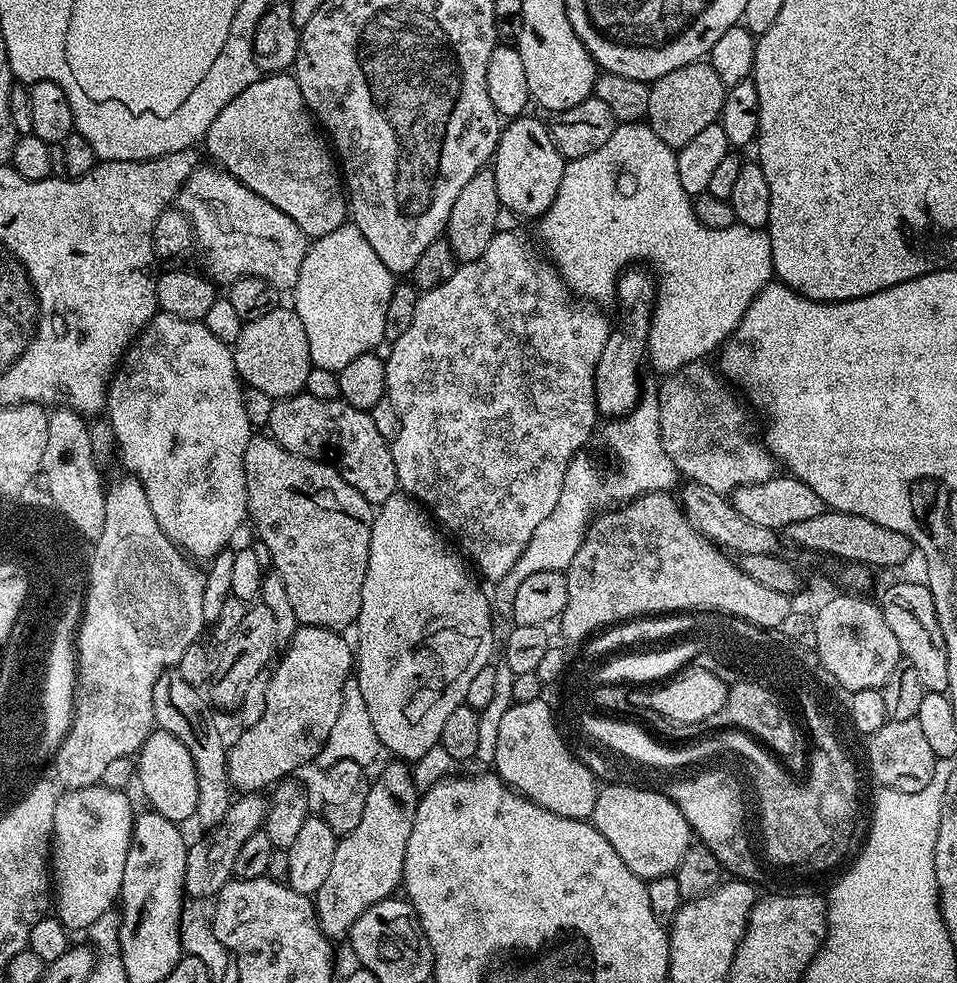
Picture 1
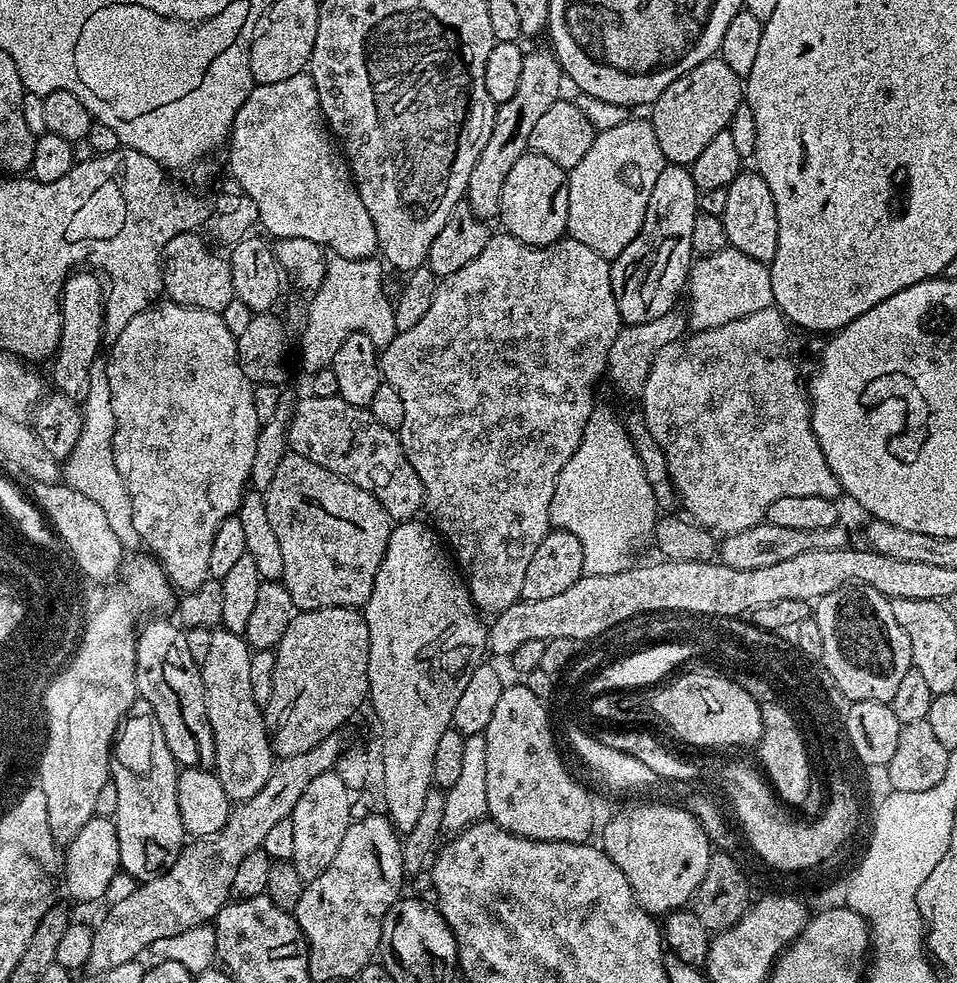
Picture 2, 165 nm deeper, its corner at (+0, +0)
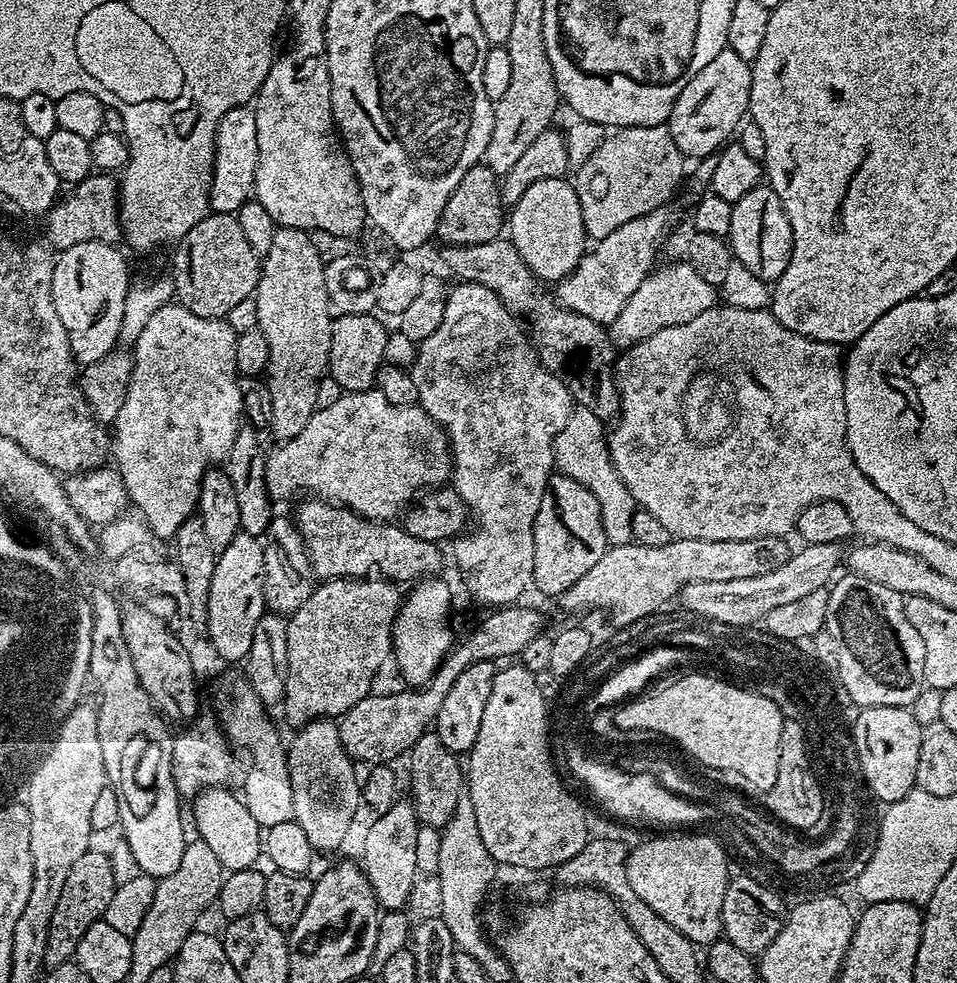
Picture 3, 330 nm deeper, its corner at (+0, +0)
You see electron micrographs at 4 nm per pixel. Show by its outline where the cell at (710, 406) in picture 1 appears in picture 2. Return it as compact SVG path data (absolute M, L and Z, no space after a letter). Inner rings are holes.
M773 306L766 310L758 310L758 314L746 314L746 318L726 322L726 326L696 330L670 342L670 346L662 346L662 350L658 350L654 358L654 366L650 366L650 374L642 389L642 397L644 396L642 419L666 458L668 473L672 485L676 487L679 503L681 505L684 503L683 511L700 527L709 529L713 533L741 532L761 523L768 515L768 507L771 503L778 502L778 498L813 497L836 500L841 495L842 489L838 478L834 478L830 466L826 466L826 458L818 446L812 429L812 405L809 393L806 391L805 377L804 380L800 377L800 364L796 361L796 348L792 345L791 331L793 332L793 329L780 313L779 308Z

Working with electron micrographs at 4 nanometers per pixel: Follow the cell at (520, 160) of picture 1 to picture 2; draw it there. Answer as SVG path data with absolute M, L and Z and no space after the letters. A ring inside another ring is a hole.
M534 151L525 152L510 170L502 185L502 206L498 217L503 231L535 248L545 248L565 239L570 214L568 172L562 166L542 158Z

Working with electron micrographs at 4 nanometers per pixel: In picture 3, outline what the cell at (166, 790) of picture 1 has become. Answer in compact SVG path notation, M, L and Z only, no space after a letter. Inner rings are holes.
M217 786L199 792L191 801L190 820L196 823L195 835L204 840L210 850L214 850L222 867L228 872L237 872L257 867L256 859L262 856L262 827L254 820L241 797L228 790L227 787Z

